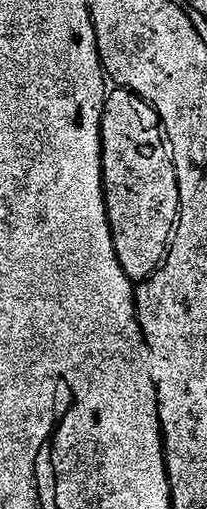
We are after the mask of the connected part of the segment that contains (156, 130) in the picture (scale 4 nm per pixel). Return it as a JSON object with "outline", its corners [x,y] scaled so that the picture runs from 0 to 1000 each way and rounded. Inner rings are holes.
{"outline":[[[551,175],[517,185],[512,198],[493,206],[493,255],[483,263],[493,267],[493,381],[512,385],[512,430],[531,436],[531,464],[541,466],[541,481],[560,489],[560,513],[580,513],[580,528],[599,528],[599,536],[628,550],[681,552],[715,546],[783,519],[836,472],[841,448],[860,442],[860,350],[850,348],[831,299],[792,271],[763,220],[700,194],[604,175]]]}

